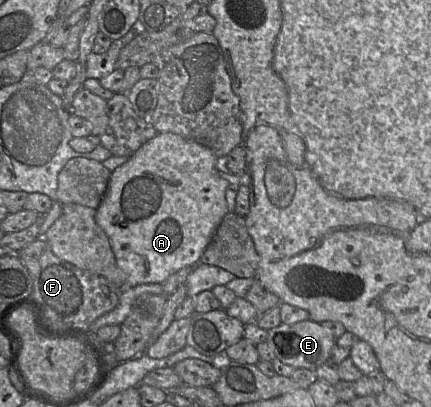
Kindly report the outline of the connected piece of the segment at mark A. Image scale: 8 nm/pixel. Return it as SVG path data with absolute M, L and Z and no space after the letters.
M164 132L158 133L154 138L142 145L126 162L111 172L105 195L99 207L96 209L95 221L109 238L116 265L125 276L126 286L135 287L140 284L162 283L171 274L181 268L187 266L194 268L199 264L201 255L210 243L224 216L228 213L225 193L230 183L216 169L216 160L216 155L207 147L197 142L184 139L177 134Z

